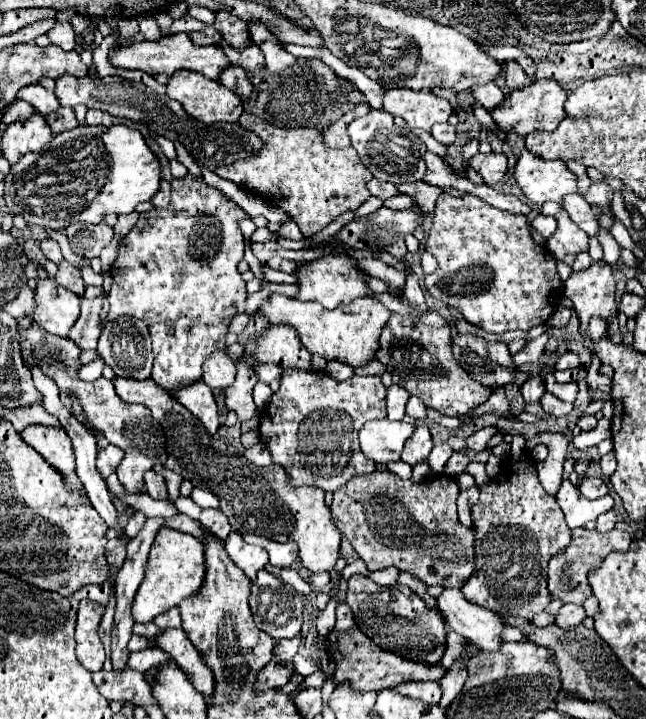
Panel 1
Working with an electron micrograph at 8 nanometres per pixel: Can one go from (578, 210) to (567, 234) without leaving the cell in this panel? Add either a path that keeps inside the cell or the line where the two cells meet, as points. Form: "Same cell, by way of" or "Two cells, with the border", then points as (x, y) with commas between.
Two cells, with the border (562, 205), (569, 213), (571, 220), (577, 226), (580, 226), (581, 230), (587, 232), (590, 237)

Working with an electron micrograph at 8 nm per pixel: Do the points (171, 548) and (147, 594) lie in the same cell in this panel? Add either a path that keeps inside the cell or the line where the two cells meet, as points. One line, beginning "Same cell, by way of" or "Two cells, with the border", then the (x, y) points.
Same cell, by way of (163, 584)

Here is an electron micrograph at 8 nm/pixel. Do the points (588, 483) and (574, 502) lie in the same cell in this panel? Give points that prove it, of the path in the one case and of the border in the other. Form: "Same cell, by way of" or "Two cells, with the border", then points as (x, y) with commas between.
Two cells, with the border (579, 489), (580, 493), (589, 500), (597, 500), (597, 498), (602, 498), (603, 496), (606, 496), (608, 493), (611, 493)

